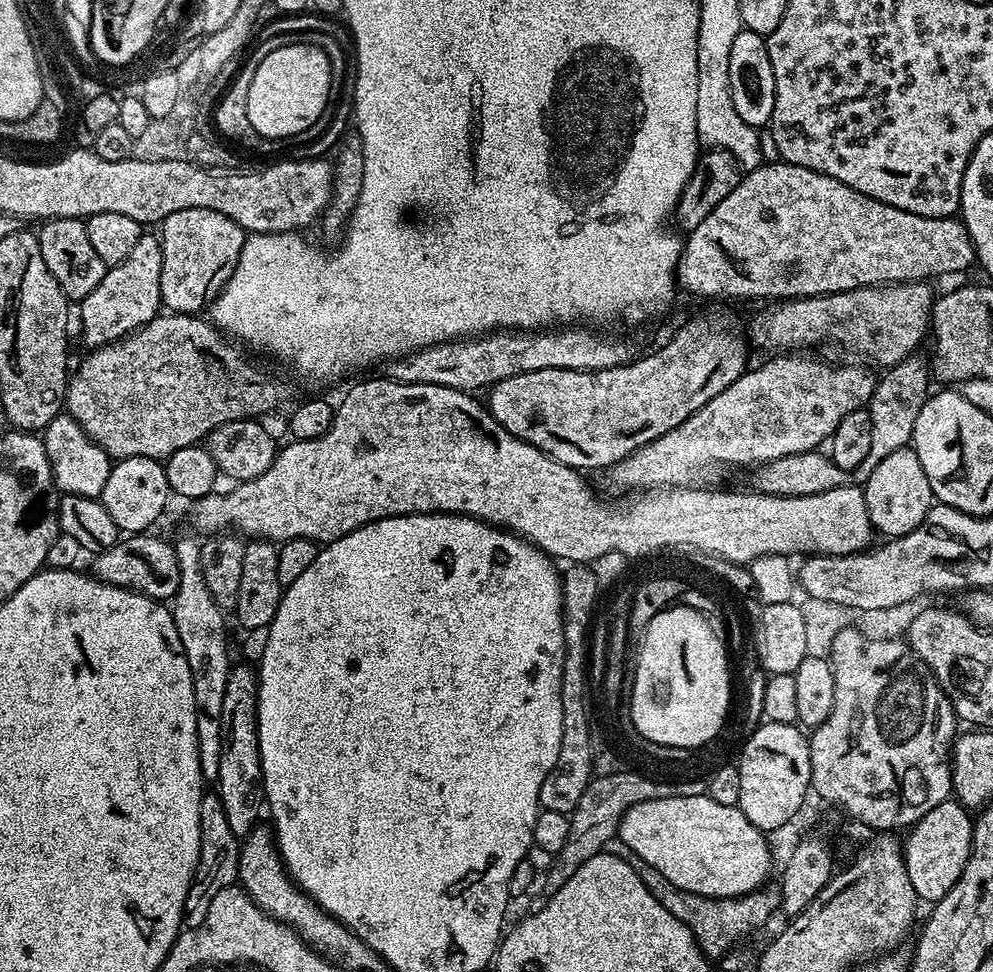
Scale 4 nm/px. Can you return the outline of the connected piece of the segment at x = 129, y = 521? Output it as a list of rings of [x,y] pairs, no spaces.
[[[126,458],[113,463],[110,478],[106,478],[106,486],[102,486],[102,494],[98,498],[100,505],[114,518],[114,522],[124,534],[144,534],[148,528],[164,512],[170,501],[166,470],[163,463],[154,458]]]

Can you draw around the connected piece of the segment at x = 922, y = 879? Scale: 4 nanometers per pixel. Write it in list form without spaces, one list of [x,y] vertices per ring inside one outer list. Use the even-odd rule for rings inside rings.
[[[949,798],[943,800],[938,806],[934,806],[934,810],[930,810],[930,814],[923,816],[917,824],[911,825],[912,852],[911,848],[905,851],[904,862],[910,866],[912,885],[921,901],[941,900],[950,890],[953,877],[948,876],[946,869],[940,868],[940,863],[949,864],[953,870],[959,869],[963,865],[964,860],[970,854],[973,823],[974,820],[969,809],[965,808],[959,800]],[[943,832],[944,844],[940,841],[940,835]]]

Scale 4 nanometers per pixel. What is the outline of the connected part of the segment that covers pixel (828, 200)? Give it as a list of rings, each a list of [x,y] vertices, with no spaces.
[[[764,162],[760,167],[741,175],[738,186],[698,222],[698,226],[687,233],[680,250],[680,262],[676,266],[678,284],[681,289],[693,292],[696,296],[737,296],[740,300],[768,300],[764,302],[783,302],[805,296],[826,296],[829,292],[845,292],[855,288],[866,288],[874,284],[904,284],[908,280],[917,282],[931,281],[931,276],[944,276],[947,272],[964,272],[971,264],[977,263],[976,248],[972,245],[970,234],[963,220],[947,216],[946,218],[926,218],[898,210],[886,202],[878,202],[866,194],[858,194],[850,186],[818,174],[809,168],[794,166],[783,162]]]

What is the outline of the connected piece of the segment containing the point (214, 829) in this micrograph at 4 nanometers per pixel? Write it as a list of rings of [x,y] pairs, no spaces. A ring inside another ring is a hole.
[[[206,794],[201,798],[198,818],[200,819],[198,866],[186,894],[182,921],[184,928],[202,926],[206,913],[210,910],[210,902],[214,902],[214,894],[218,894],[218,890],[233,887],[240,875],[241,841],[234,834],[234,830],[230,830],[230,822],[226,822],[226,810],[222,810],[219,796]]]

